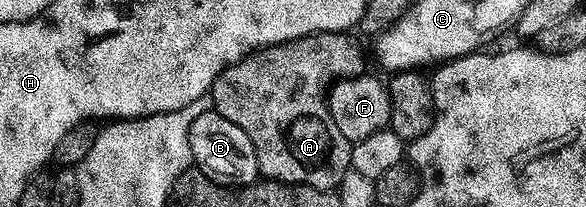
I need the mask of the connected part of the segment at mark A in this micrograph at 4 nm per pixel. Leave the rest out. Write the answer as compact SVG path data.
M349 32L345 33L313 33L307 37L297 37L291 41L285 41L279 45L267 45L265 49L259 49L238 61L234 65L230 65L220 74L212 83L210 92L210 104L213 112L224 115L224 119L228 119L228 123L236 123L236 127L240 127L248 135L248 139L252 139L252 147L256 147L256 159L258 160L258 172L263 178L271 181L285 181L288 185L307 185L313 189L325 189L327 191L337 190L338 185L344 179L344 175L350 168L350 150L352 142L344 139L344 135L340 135L340 127L336 127L336 119L332 119L330 107L327 101L328 90L336 81L346 81L349 77L360 77L367 72L366 57L362 54L362 49L356 42L350 38Z

